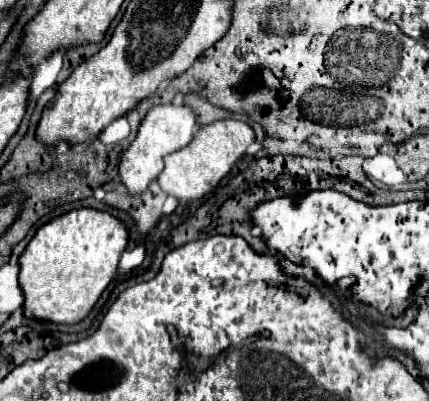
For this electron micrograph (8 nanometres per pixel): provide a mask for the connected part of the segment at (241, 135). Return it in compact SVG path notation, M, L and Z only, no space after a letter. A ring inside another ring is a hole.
M219 120L201 126L185 148L165 158L165 168L159 174L157 182L165 194L175 196L179 202L199 200L205 194L209 194L229 174L233 164L245 154L247 146L253 140L255 140L253 128L241 120Z

